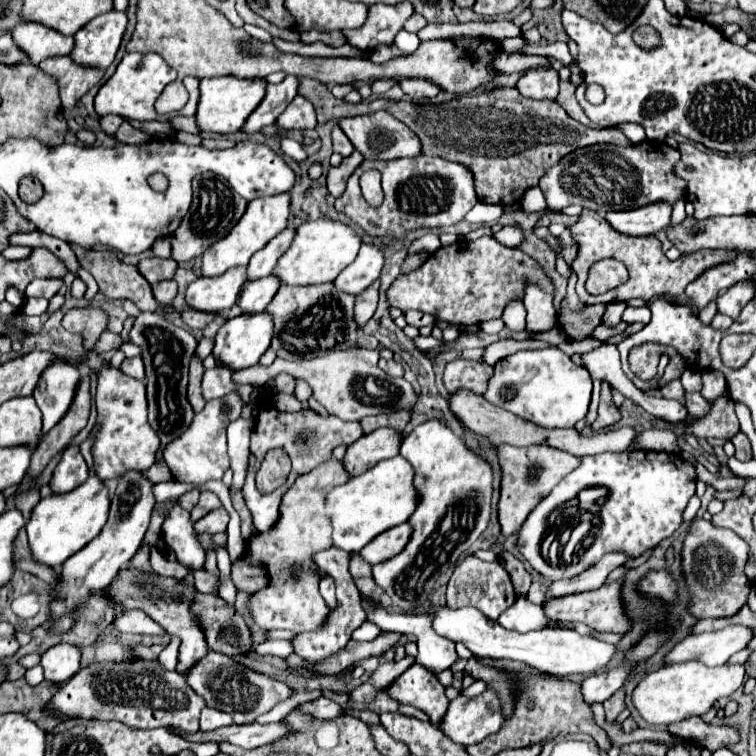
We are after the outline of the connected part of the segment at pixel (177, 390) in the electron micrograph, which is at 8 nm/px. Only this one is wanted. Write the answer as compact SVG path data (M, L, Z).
M140 313L130 331L130 341L142 347L142 361L146 365L146 387L148 387L148 421L158 433L162 445L174 441L192 423L194 411L186 397L188 385L188 363L198 341L186 331L164 319L160 313Z

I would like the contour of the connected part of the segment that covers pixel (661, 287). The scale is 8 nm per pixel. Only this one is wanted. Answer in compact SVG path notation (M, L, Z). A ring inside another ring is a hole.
M584 209L578 223L574 223L570 227L572 231L572 237L578 241L578 255L572 263L572 271L578 275L578 283L576 283L576 293L580 297L580 301L584 305L594 305L594 303L612 303L612 301L630 301L634 297L640 297L644 301L652 301L656 297L674 297L674 295L682 295L686 285L690 281L694 281L702 271L706 271L708 267L714 267L722 261L730 261L734 257L734 253L726 253L722 249L702 249L700 253L692 253L692 257L680 257L676 261L670 261L662 247L660 247L660 241L652 235L652 237L628 237L628 235L622 235L622 233L616 233L616 229L612 229L612 225L608 225L608 221L604 219L602 213L598 211L590 211L590 209ZM604 257L612 257L612 259L618 259L626 265L630 277L624 285L604 293L604 295L590 295L586 289L584 289L584 283L586 283L586 277L588 277L588 269L592 267L592 263L604 259Z

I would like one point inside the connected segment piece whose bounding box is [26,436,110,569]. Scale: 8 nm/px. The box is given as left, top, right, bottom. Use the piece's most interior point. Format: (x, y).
(60, 525)

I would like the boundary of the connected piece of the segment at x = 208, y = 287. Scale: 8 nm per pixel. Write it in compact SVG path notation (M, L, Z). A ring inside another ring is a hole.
M246 267L228 269L228 273L222 273L220 277L198 277L186 289L186 303L198 311L220 313L236 303L246 281Z

